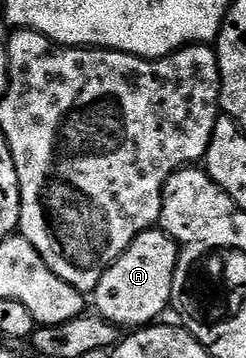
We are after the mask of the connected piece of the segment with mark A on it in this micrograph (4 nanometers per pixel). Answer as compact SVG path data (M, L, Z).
M152 228L141 232L129 244L127 251L101 276L93 291L94 309L105 320L120 328L142 328L150 326L163 313L168 313L173 292L173 272L177 268L180 247L175 239Z

